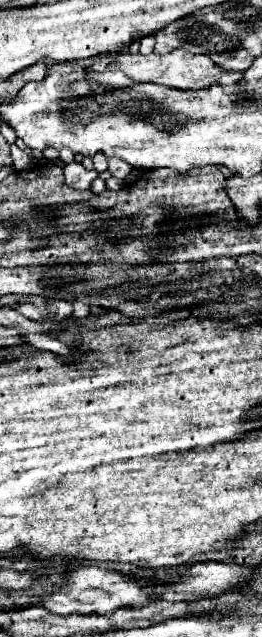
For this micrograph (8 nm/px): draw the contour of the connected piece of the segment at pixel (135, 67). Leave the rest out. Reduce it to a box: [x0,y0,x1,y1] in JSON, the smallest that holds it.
[90,49,244,91]

